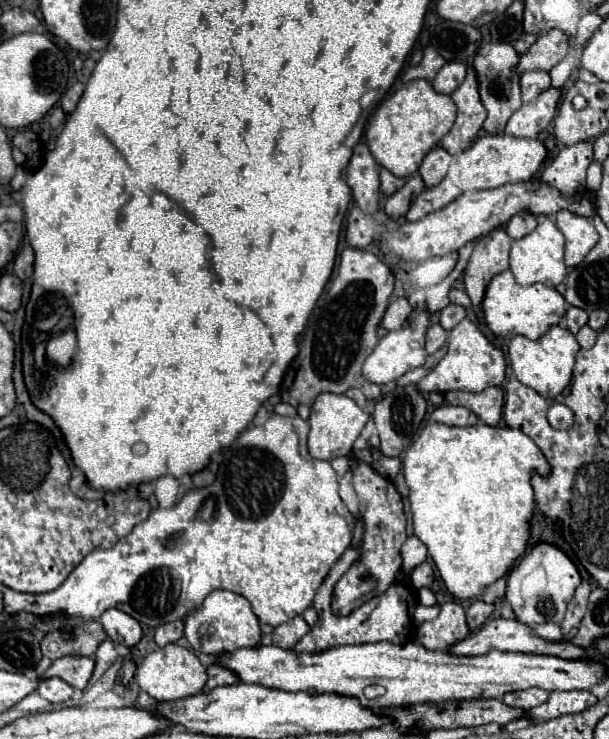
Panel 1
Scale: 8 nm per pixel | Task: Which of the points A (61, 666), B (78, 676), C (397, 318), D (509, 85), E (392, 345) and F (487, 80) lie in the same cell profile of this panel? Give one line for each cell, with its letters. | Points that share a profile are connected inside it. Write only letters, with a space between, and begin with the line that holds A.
A B
C
D F
E

